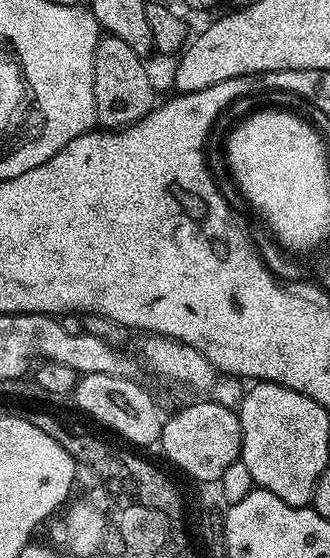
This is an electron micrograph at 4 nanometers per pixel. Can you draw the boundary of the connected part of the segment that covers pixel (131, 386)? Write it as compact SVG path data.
M119 372L110 373L86 373L77 380L76 388L72 390L71 400L76 400L76 405L88 417L93 417L98 424L104 429L109 429L121 442L127 443L129 446L136 445L152 445L155 446L160 440L160 427L162 424L162 416L160 417L160 409L156 406L156 401L139 385L136 381L131 381L128 377L119 377Z

